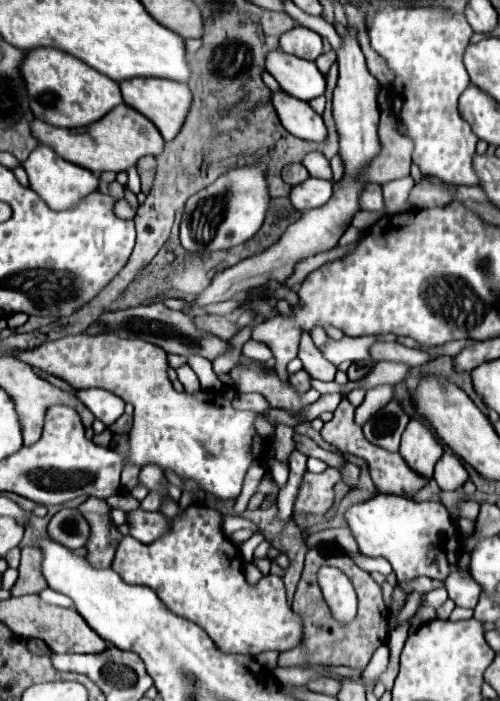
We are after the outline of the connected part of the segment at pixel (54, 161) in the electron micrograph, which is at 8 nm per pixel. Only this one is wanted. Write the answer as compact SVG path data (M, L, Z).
M43 144L37 146L29 154L29 158L23 162L23 168L29 176L29 188L33 188L43 198L43 202L53 210L65 210L65 208L77 206L85 196L95 192L97 184L99 184L99 180L93 172L59 158L51 148L47 148Z

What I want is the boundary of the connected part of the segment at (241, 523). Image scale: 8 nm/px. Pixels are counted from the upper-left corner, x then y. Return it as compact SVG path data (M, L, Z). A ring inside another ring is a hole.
M223 516L223 522L221 522L221 530L223 532L227 532L227 536L231 536L235 530L239 530L239 528L251 528L251 530L259 530L255 524L249 524L249 520L245 520L245 518L241 518L241 516Z

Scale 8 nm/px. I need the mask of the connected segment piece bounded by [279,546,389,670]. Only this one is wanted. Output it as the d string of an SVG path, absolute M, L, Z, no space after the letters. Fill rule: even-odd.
M311 546L307 550L307 558L305 558L305 570L301 574L297 592L295 592L295 600L293 600L293 610L303 618L303 642L289 650L289 652L281 652L279 654L279 666L281 668L303 668L307 664L331 664L331 666L349 666L349 668L359 668L363 670L373 652L387 644L387 636L389 636L389 608L383 602L381 596L381 588L379 584L365 572L361 570L349 556L341 554L341 556L323 556L319 552L317 546ZM321 566L335 566L339 570L343 570L349 580L353 582L355 590L357 590L357 598L359 598L359 612L355 616L355 620L351 620L349 624L343 624L333 620L329 606L323 600L321 588L317 584L317 572Z

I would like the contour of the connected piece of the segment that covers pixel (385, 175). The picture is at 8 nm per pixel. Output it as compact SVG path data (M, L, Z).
M391 110L381 112L379 120L379 140L381 140L381 156L375 156L369 162L369 168L357 176L357 180L365 182L377 182L385 184L395 178L409 176L409 166L411 166L411 152L413 152L413 140L407 136L401 136L395 130L397 116L393 116Z

